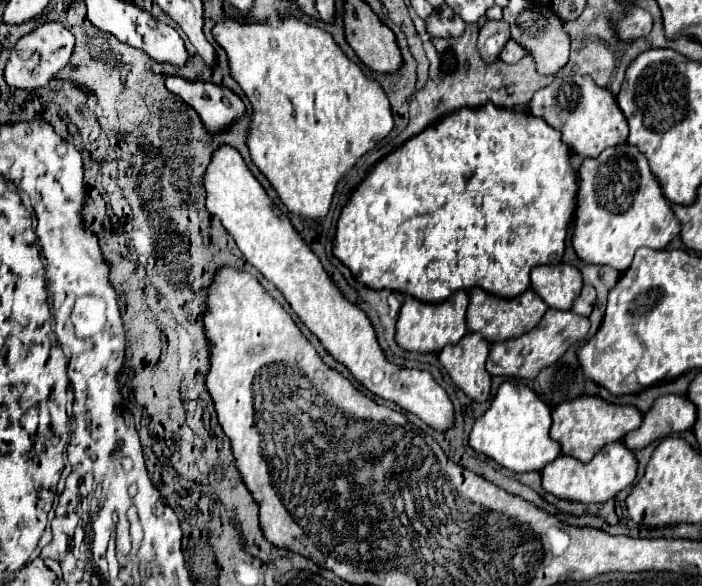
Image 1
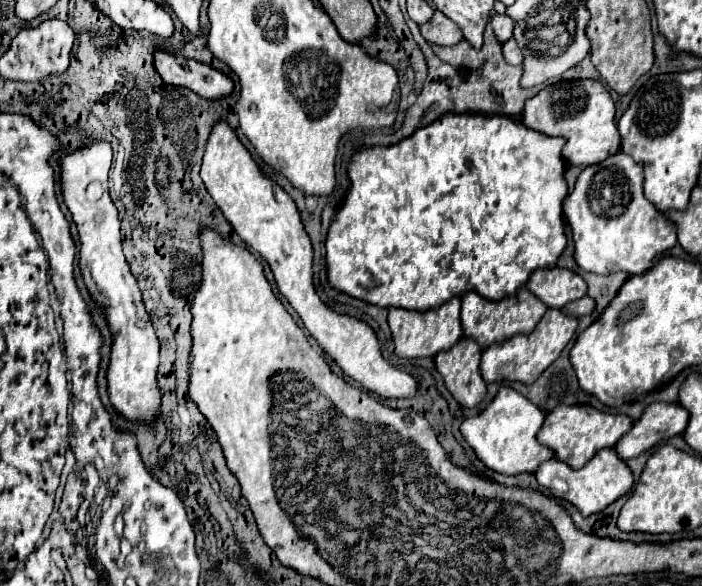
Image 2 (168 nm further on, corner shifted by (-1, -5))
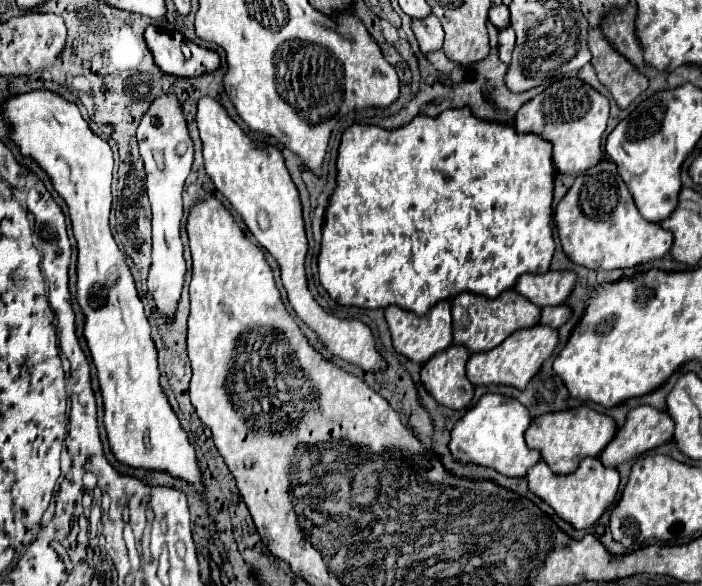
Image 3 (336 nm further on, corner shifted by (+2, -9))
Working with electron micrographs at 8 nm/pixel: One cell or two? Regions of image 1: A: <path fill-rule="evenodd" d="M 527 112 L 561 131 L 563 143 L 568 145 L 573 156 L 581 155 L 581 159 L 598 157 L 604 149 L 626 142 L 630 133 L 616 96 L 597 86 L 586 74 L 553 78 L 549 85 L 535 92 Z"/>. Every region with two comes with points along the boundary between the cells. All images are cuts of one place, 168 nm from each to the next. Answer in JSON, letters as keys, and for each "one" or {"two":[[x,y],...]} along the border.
{"A":"one"}

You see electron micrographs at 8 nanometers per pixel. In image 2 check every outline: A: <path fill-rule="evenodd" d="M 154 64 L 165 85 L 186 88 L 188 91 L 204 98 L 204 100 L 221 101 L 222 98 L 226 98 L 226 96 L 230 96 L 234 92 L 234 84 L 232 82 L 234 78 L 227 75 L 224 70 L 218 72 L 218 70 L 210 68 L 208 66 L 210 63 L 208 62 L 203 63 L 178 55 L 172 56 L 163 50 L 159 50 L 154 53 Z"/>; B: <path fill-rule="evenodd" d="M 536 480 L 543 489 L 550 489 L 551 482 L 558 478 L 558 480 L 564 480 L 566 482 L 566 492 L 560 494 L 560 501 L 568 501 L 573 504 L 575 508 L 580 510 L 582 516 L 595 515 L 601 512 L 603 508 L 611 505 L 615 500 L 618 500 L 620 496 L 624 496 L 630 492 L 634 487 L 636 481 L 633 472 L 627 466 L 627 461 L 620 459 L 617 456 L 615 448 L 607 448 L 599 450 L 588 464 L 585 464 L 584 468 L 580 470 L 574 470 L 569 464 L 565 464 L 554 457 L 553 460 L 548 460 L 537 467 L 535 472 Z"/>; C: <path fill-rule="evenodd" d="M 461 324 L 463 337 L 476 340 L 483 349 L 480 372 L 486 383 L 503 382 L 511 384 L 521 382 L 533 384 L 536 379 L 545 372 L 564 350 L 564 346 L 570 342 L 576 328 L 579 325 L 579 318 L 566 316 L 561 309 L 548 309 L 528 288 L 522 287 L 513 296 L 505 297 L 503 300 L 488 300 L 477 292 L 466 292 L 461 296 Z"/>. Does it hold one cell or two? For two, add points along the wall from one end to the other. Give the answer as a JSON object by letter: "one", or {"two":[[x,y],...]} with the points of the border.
{"A":"one","B":"one","C":{"two":[[548,309],[528,333],[517,333],[500,343],[488,345],[483,349]]}}

